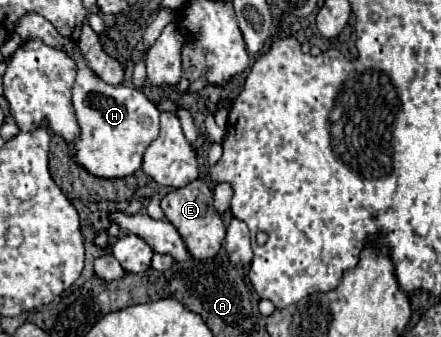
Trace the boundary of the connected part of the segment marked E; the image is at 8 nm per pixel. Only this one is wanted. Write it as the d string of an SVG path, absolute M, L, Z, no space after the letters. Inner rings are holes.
M195 179L193 183L185 185L181 189L169 191L161 199L161 209L167 217L167 221L173 223L173 227L179 231L179 235L183 237L189 253L195 259L213 259L219 253L221 243L225 239L225 223L213 211L213 193L201 179Z

